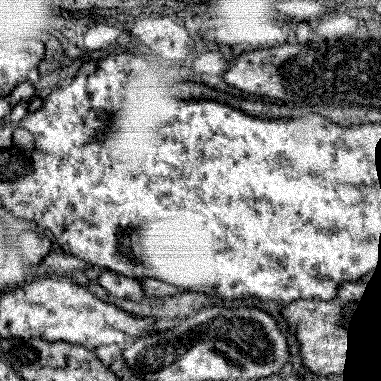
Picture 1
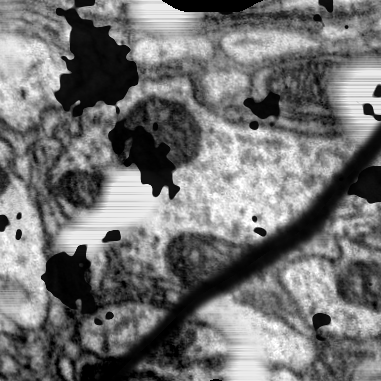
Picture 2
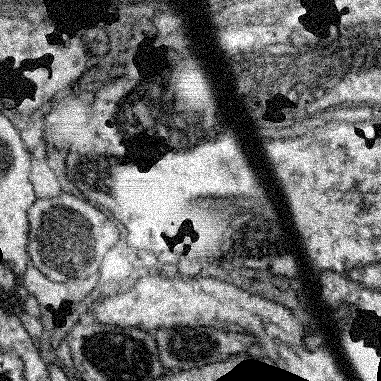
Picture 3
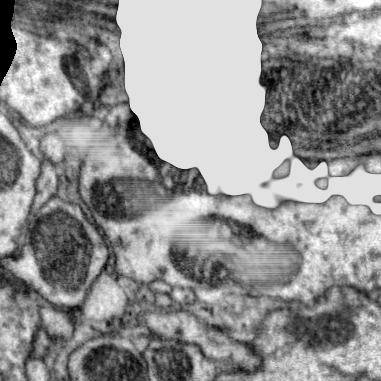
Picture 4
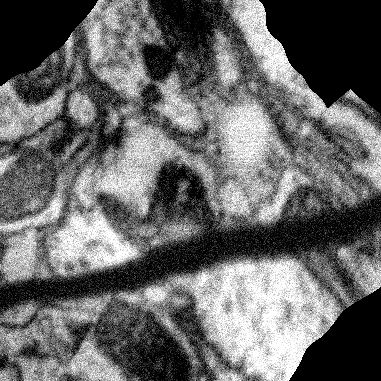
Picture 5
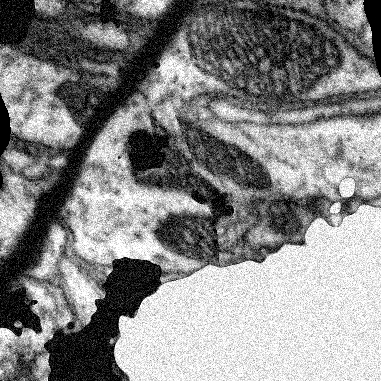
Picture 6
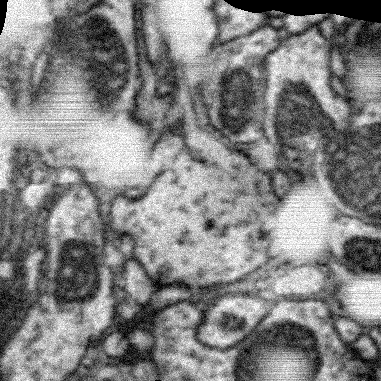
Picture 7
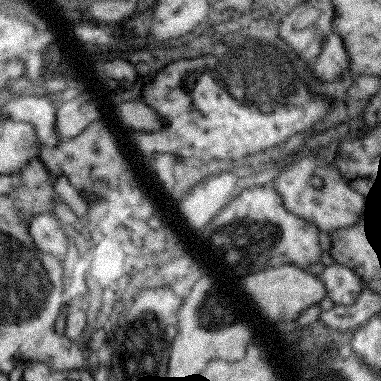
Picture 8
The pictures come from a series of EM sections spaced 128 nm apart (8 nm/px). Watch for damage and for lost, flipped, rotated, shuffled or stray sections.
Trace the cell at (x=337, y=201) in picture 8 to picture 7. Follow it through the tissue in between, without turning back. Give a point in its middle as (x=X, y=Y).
(x=238, y=14)

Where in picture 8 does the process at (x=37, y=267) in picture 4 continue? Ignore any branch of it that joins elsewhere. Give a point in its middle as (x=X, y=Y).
(x=46, y=232)

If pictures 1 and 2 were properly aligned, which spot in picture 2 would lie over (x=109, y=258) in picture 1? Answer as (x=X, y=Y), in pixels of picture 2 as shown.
(x=167, y=274)

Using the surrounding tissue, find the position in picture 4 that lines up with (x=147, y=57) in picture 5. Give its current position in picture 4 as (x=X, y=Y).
(x=59, y=70)

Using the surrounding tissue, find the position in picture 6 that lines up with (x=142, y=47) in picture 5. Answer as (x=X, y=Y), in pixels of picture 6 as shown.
(x=47, y=88)

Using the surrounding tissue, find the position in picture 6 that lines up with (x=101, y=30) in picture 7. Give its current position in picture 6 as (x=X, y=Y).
(x=310, y=72)

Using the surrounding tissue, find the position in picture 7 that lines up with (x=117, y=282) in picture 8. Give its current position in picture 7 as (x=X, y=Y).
(x=320, y=280)

